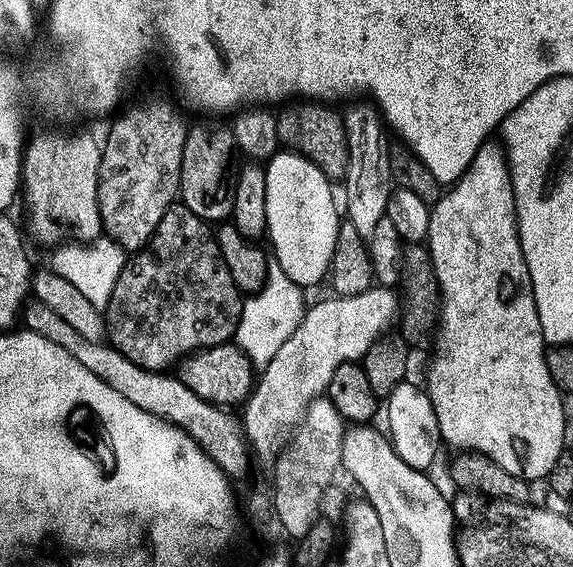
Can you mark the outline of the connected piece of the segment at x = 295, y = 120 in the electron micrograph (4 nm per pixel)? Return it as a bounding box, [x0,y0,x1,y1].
[276,99,350,183]

